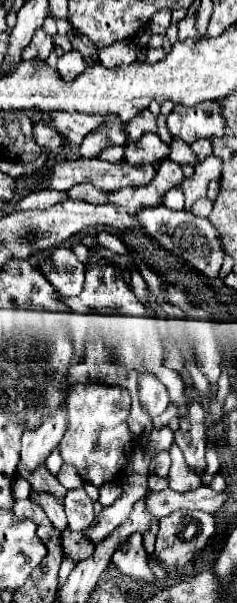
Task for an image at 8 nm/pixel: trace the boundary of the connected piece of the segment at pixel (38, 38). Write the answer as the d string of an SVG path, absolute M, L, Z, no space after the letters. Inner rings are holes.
M41 27L35 31L30 45L22 51L22 59L28 61L30 59L42 59L42 61L46 61L53 48L53 38L47 36Z

